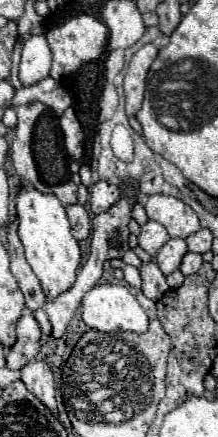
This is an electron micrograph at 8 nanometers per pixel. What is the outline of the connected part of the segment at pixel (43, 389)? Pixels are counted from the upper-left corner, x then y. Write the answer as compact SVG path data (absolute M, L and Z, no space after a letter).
M30 361L22 369L22 381L30 393L34 393L52 413L56 413L56 399L54 399L54 377L52 369L44 361Z

